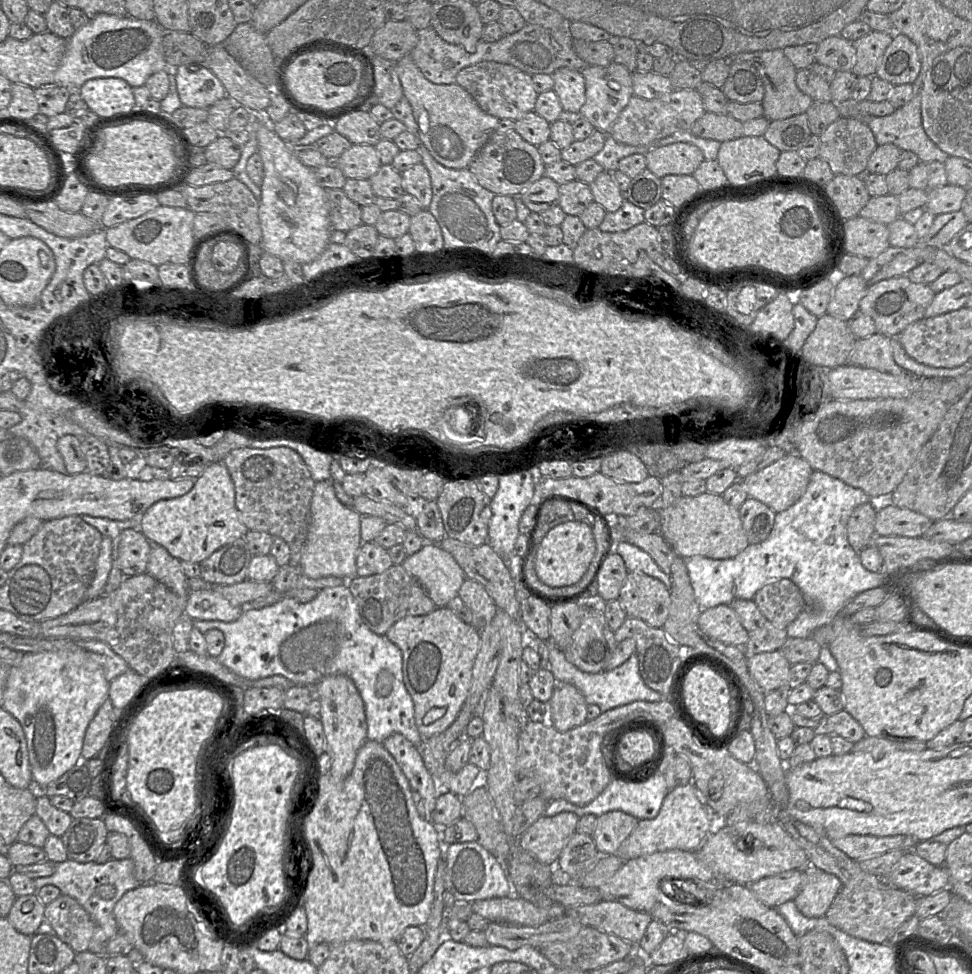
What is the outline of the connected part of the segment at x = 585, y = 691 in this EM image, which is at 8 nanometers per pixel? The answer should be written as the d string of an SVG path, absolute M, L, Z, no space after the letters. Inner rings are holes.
M633 653L626 662L613 670L605 670L595 674L581 670L580 672L582 674L574 674L573 678L569 678L568 684L574 685L583 694L588 705L595 704L602 712L634 701L659 702L666 699L644 683L639 672L636 653Z

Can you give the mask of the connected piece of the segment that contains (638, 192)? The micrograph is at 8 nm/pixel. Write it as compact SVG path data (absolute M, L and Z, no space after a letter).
M645 168L641 173L631 179L624 199L637 207L647 209L657 203L661 198L661 178Z

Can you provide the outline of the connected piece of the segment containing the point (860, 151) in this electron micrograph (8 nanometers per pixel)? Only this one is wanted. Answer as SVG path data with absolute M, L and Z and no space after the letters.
M839 117L819 139L818 157L829 164L834 175L859 174L877 147L868 126L851 117Z

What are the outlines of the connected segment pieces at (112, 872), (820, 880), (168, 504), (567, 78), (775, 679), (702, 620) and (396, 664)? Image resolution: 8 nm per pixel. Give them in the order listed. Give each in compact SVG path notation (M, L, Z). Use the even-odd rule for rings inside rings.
M131 857L124 859L110 859L105 863L96 861L80 863L71 859L55 864L55 872L51 876L34 879L36 890L45 885L57 886L62 894L75 898L89 913L95 923L95 933L88 946L88 951L96 955L106 955L106 943L119 932L118 924L114 918L114 907L120 898L129 890L138 887L140 883L135 877L135 866Z
M810 865L803 869L802 888L793 901L804 916L823 917L843 884L835 875Z
M223 461L208 464L203 473L195 479L194 486L188 493L172 499L162 499L142 515L142 533L153 545L164 547L179 561L191 563L201 563L221 547L244 537L248 531L236 508L234 483Z
M558 68L552 74L553 91L557 94L564 111L579 114L585 102L585 81L580 71Z
M781 650L747 655L747 664L751 676L763 692L789 686L791 664Z
M731 605L702 609L698 617L699 628L709 637L728 645L745 647L749 632L742 626Z
M299 570L294 588L312 588L319 592L317 597L308 603L299 603L287 598L264 608L243 608L242 615L234 622L193 620L193 627L203 634L212 629L220 630L224 634L225 645L217 659L235 674L248 680L279 675L292 681L295 686L313 687L327 676L343 674L350 677L364 702L367 739L383 743L407 777L411 789L419 792L423 798L426 810L424 819L431 820L441 791L426 769L417 747L423 737L416 726L413 700L403 682L402 651L386 635L378 635L364 624L358 604L344 579L335 576L312 579Z

